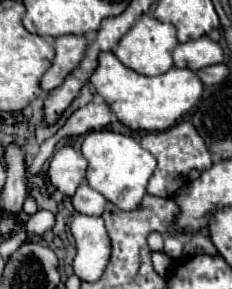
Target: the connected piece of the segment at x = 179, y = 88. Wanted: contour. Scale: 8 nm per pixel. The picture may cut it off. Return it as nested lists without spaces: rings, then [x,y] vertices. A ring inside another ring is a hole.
[[[111,51],[99,53],[97,67],[89,77],[89,83],[111,109],[119,109],[113,113],[125,127],[133,131],[165,131],[167,127],[173,127],[199,101],[203,93],[203,83],[199,83],[199,77],[191,69],[171,67],[163,75],[145,77],[125,67]]]

